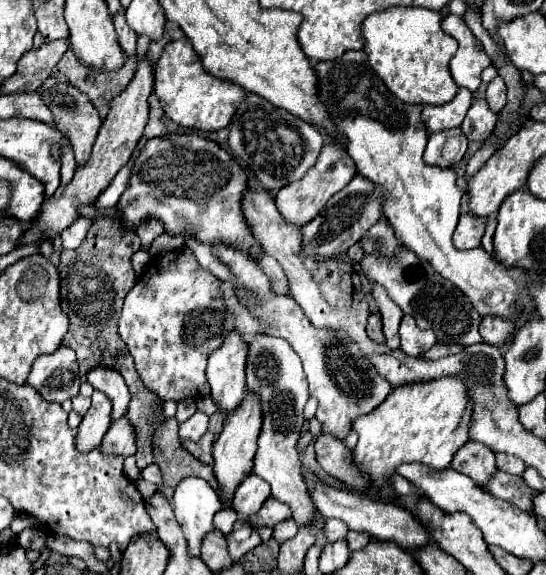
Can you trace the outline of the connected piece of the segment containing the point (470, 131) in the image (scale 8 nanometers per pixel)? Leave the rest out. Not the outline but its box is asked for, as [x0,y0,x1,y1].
[462,99,498,143]

